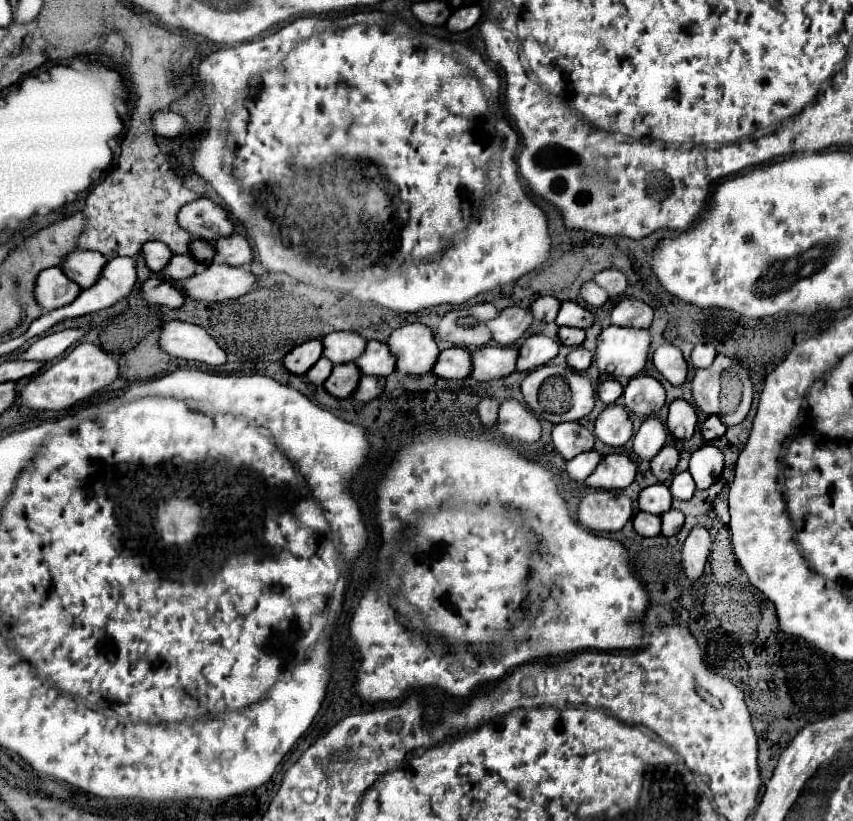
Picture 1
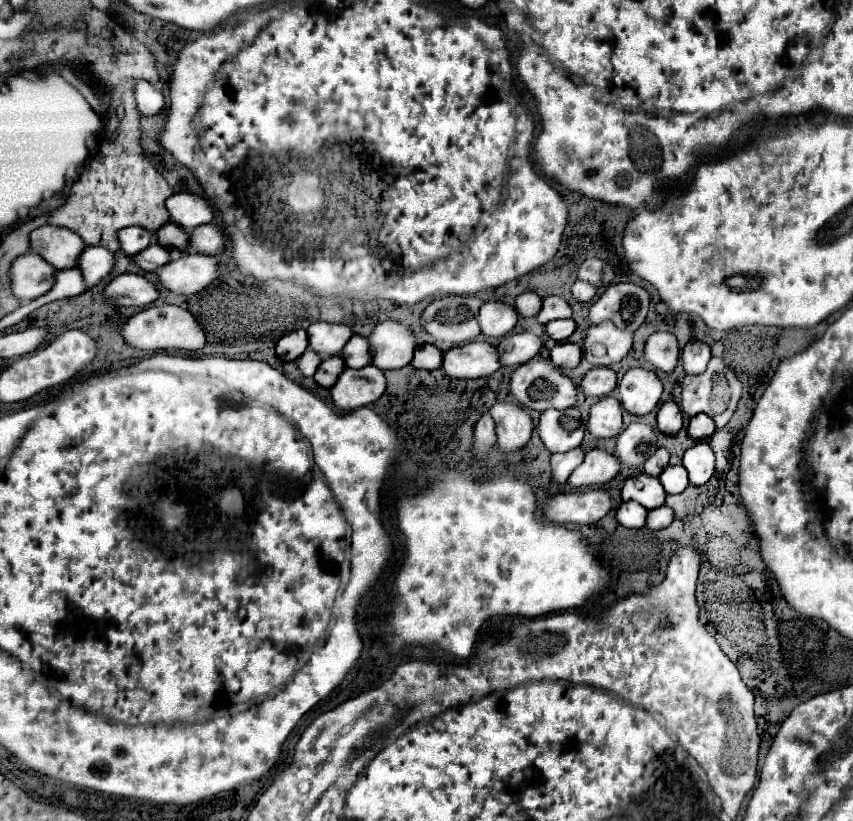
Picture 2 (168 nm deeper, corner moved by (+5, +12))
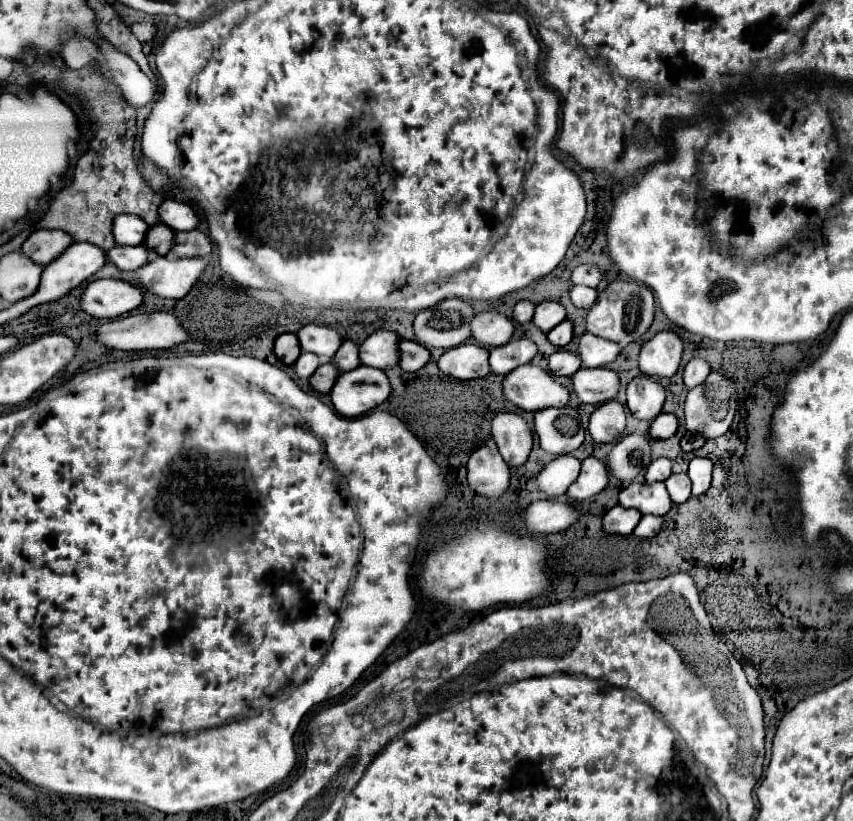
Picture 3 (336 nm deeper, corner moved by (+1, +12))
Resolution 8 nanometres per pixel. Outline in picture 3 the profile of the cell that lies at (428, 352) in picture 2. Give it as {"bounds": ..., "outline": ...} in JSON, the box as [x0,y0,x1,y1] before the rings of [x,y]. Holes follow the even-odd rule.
{"bounds":[400,340,430,372],"outline":[[[400,340],[400,368],[404,368],[406,372],[416,372],[428,362],[430,362],[428,348],[420,346],[418,342]]]}

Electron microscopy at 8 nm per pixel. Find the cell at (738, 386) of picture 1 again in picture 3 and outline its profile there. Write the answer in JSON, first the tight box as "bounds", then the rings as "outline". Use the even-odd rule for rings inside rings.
{"bounds":[686,372,738,438],"outline":[[[710,372],[708,378],[688,390],[686,396],[686,428],[716,438],[728,432],[738,404],[734,382],[720,372]]]}

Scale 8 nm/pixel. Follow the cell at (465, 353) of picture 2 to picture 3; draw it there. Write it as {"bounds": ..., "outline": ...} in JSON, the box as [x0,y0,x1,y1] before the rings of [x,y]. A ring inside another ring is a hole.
{"bounds":[438,344,490,380],"outline":[[[460,344],[438,358],[438,368],[458,380],[484,378],[490,374],[488,350],[478,344]]]}

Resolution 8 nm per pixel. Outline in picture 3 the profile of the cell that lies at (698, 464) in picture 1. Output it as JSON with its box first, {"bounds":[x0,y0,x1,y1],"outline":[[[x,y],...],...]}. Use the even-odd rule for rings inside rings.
{"bounds":[688,458,712,496],"outline":[[[692,458],[688,476],[692,480],[692,494],[694,496],[704,494],[710,488],[710,480],[712,480],[712,460],[708,460],[708,458]]]}

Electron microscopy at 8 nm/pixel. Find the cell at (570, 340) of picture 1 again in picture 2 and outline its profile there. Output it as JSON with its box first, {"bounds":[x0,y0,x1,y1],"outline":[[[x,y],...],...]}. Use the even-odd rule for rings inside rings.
{"bounds":[546,320,576,342],"outline":[[[552,320],[546,326],[546,334],[554,340],[554,342],[564,342],[570,338],[570,334],[576,330],[574,320]]]}

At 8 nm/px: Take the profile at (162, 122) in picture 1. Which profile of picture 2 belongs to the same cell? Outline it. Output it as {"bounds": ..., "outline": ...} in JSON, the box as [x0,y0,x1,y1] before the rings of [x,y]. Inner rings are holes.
{"bounds":[134,80,164,116],"outline":[[[134,80],[134,96],[138,102],[138,110],[144,116],[158,114],[164,108],[164,96],[146,80]]]}

